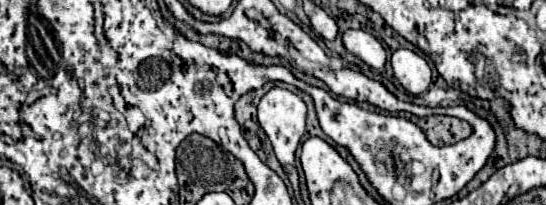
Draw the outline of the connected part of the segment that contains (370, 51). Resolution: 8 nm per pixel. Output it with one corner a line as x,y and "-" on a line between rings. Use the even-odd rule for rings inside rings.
345,31
341,39
343,39
343,47
355,57
359,57
363,63
367,63
369,67
381,69
385,65
387,61
385,49
373,35
365,31

